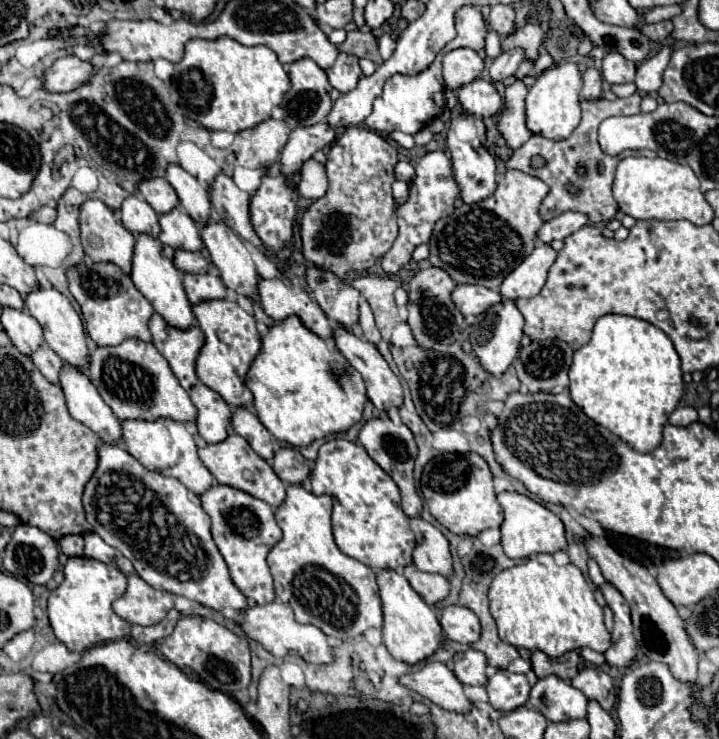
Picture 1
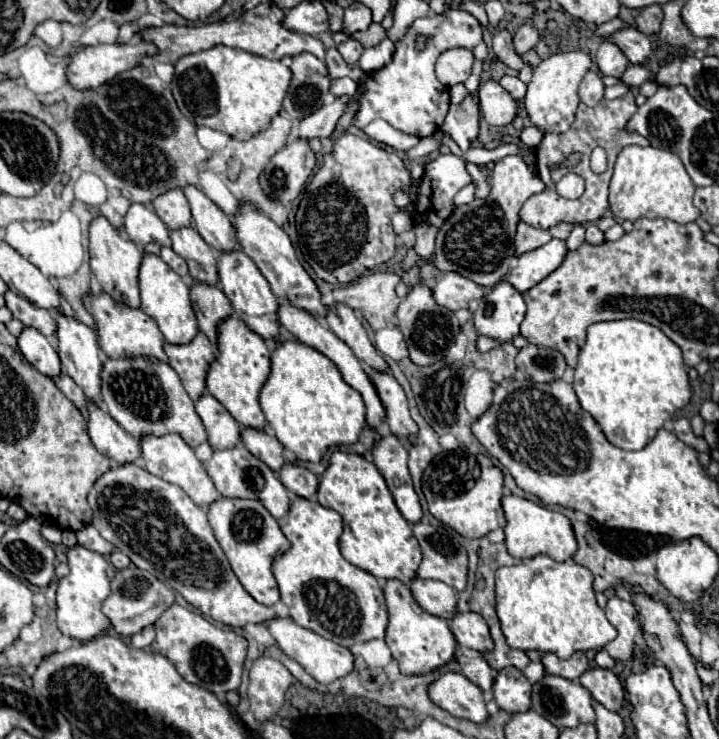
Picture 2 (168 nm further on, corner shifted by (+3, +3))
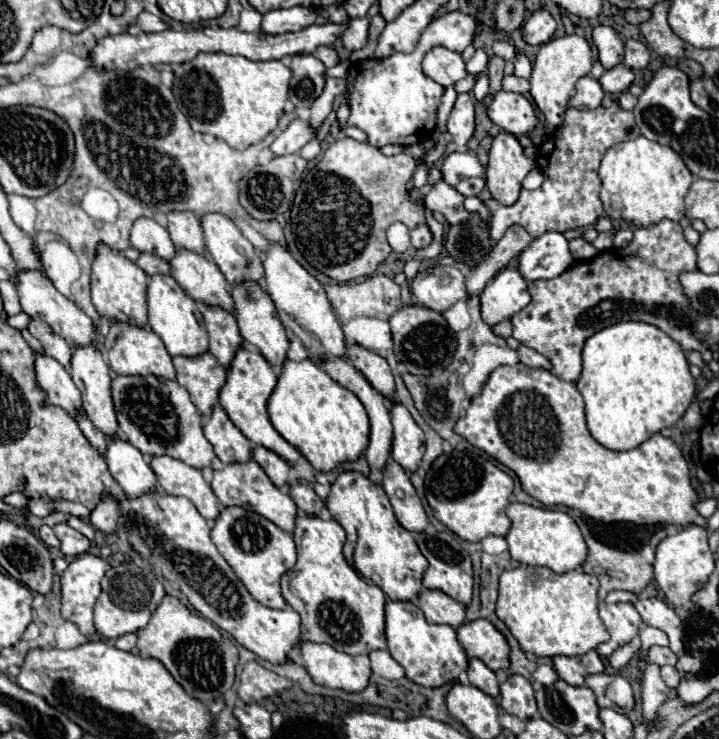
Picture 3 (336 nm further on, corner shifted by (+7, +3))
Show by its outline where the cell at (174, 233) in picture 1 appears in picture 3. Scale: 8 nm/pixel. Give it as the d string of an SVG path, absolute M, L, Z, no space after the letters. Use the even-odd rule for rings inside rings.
M177 248L171 264L173 264L171 276L193 300L199 300L203 304L217 304L233 312L233 298L229 294L229 284L209 256Z

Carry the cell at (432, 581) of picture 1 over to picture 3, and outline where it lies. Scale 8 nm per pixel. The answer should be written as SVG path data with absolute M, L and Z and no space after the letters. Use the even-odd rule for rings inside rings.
M441 590L419 592L419 608L433 624L449 624L457 628L465 620L465 606Z

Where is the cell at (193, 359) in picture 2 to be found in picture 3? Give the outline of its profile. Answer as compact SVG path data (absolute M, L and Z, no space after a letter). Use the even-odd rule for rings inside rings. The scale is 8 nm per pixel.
M209 352L199 356L175 356L173 366L177 370L177 382L189 392L191 402L207 418L209 408L217 404L219 388L225 384L227 370Z

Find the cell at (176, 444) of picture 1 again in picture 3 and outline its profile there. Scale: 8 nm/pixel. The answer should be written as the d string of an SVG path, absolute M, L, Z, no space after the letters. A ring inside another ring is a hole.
M167 454L153 456L151 470L155 472L159 486L165 492L189 498L205 520L217 518L221 504L219 504L217 496L213 494L211 486L205 482L201 470L197 470L177 458L171 458Z

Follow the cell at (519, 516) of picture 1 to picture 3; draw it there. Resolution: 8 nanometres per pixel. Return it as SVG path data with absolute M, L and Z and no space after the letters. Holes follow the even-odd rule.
M519 502L507 504L505 512L511 520L511 530L505 536L505 540L509 544L509 554L513 560L529 566L547 566L557 574L575 570L583 564L587 556L587 546L579 532L579 526L573 522L569 514L549 508L535 508Z

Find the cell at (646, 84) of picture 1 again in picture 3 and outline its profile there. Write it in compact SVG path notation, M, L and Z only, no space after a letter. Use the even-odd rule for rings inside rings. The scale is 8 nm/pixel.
M619 64L617 68L605 70L605 74L599 78L603 90L609 94L625 92L633 84L633 80L635 80L635 74L629 68L625 68L623 64Z

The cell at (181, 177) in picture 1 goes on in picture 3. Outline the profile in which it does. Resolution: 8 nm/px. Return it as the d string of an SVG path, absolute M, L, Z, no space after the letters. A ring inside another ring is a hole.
M203 214L201 216L201 226L205 234L205 246L207 254L213 258L213 262L219 266L223 272L225 280L229 284L237 284L241 280L261 280L263 278L263 268L261 268L261 254L255 252L253 244L241 234L241 230L223 214Z

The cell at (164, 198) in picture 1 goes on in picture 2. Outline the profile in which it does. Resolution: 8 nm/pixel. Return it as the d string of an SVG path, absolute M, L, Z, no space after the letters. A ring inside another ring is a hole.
M169 190L163 196L157 196L153 200L155 214L167 224L169 230L173 228L187 228L193 224L191 220L191 208L181 190Z

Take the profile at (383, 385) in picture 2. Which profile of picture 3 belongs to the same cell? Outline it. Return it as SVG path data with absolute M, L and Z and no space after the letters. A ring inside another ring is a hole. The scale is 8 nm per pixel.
M397 400L391 402L391 420L395 428L391 458L399 462L407 472L413 472L425 454L425 434L415 424L409 410Z

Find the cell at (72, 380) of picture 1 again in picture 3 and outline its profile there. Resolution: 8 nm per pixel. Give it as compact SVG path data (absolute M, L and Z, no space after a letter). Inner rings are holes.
M107 438L105 462L113 480L125 490L129 496L141 496L141 492L149 492L157 488L157 480L153 470L145 462L143 454L129 442L121 438Z

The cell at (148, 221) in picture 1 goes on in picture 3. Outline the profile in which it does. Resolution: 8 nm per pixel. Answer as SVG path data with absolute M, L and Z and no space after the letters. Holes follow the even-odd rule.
M137 218L131 228L131 246L141 252L153 252L163 260L171 260L175 246L169 240L169 232L153 218Z

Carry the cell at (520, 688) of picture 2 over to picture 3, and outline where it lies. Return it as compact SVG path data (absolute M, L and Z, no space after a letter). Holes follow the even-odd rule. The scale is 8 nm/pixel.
M513 674L499 688L501 688L499 706L507 714L513 714L513 716L517 716L521 720L529 720L529 718L537 716L533 688L531 688L529 680L525 680L519 674Z

